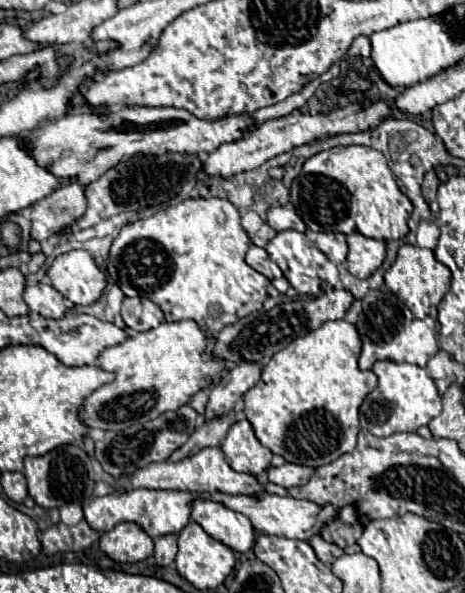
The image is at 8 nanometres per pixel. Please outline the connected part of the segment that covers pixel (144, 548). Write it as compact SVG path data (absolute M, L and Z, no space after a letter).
M121 522L101 534L101 550L117 562L139 562L153 554L153 538L135 522Z

